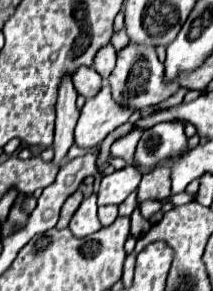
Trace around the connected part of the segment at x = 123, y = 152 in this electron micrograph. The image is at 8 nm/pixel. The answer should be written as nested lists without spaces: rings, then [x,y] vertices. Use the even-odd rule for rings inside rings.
[[[134,129],[133,132],[125,134],[123,138],[119,138],[115,144],[111,145],[110,156],[122,158],[125,160],[127,165],[138,168],[139,166],[134,162],[134,156],[135,146],[137,146],[137,140],[139,140],[141,132],[143,132],[143,129]]]

